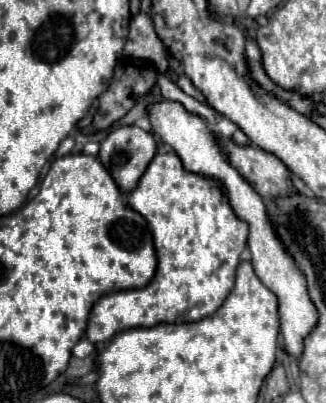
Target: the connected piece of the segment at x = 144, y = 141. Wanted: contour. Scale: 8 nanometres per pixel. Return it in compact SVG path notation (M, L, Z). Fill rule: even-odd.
M117 126L103 140L99 160L111 172L121 192L129 194L155 156L155 150L157 144L153 134L137 126Z

